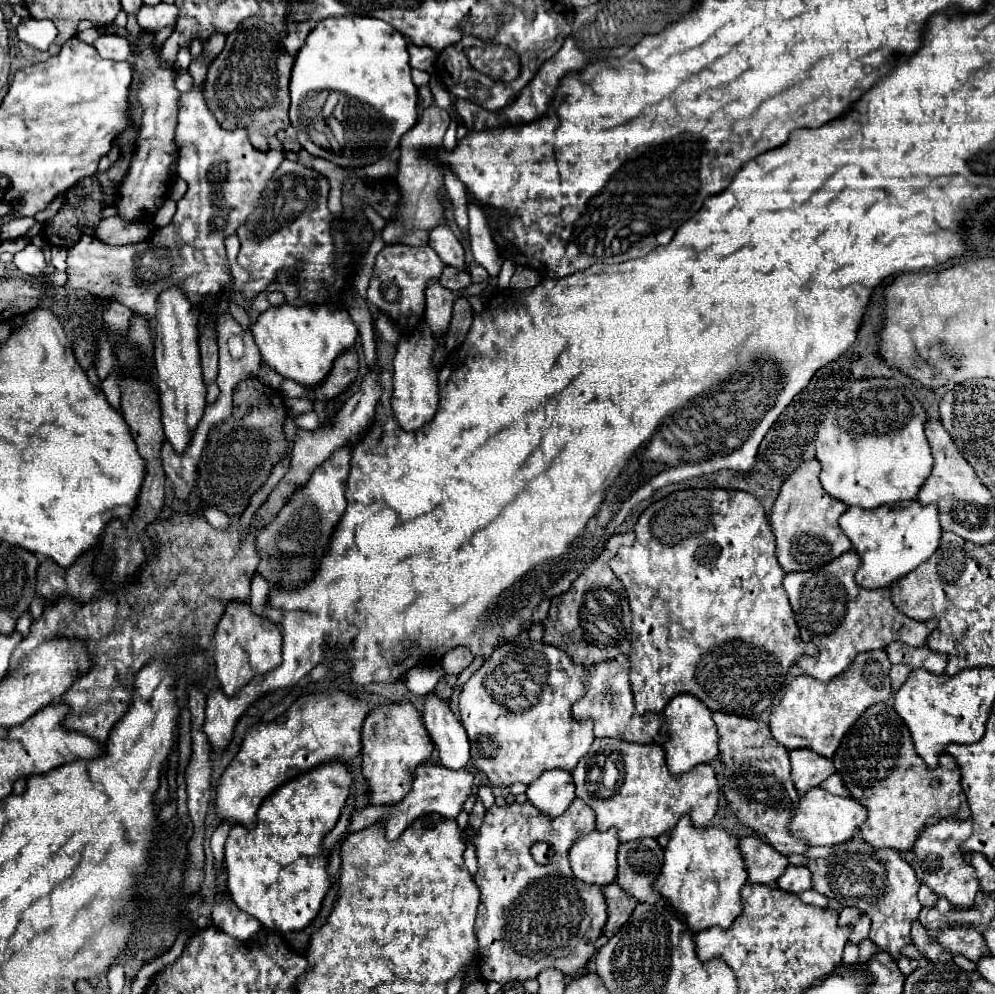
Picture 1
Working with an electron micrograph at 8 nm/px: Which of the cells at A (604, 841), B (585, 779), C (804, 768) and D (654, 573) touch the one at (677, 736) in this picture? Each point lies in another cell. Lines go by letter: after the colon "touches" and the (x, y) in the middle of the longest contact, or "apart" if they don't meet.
A: apart
B: touches (681, 773)
C: apart
D: touches (692, 695)

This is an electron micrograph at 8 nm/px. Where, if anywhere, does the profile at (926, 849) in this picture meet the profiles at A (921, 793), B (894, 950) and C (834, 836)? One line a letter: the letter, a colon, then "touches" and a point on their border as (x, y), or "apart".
A: touches (935, 823)
B: touches (915, 874)
C: apart

